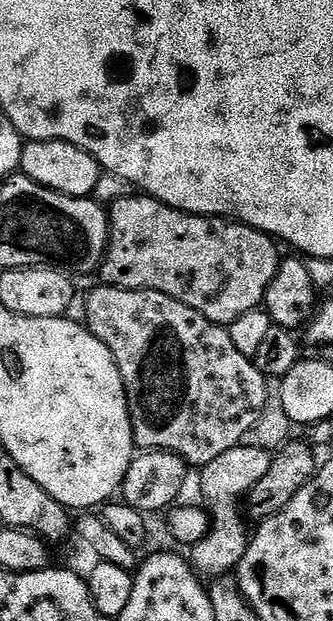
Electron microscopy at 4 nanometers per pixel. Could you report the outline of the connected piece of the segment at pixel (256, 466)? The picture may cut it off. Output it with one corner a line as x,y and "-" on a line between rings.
238,446
231,448
226,454
219,455
214,462
201,469
200,488
211,515
211,526
204,539
194,544
190,550
192,552
190,562
199,575
218,578
224,576
220,574
228,570
233,571
243,563
249,539
254,544
256,544
254,540
260,540
258,532
264,532
264,527
258,524
250,538
249,532
246,532
241,505
239,508
236,502
240,496
245,497
265,476
272,459
271,453
264,449

